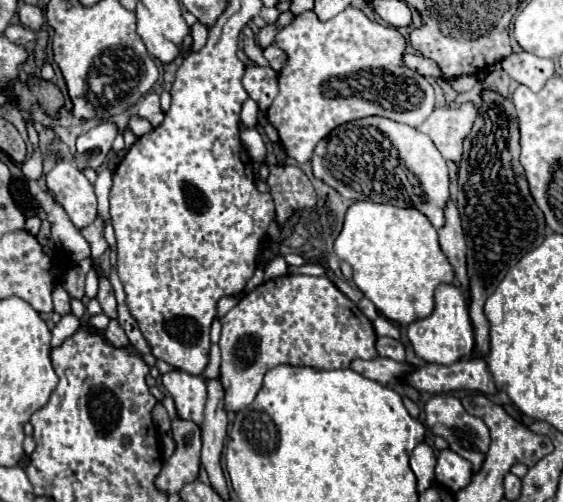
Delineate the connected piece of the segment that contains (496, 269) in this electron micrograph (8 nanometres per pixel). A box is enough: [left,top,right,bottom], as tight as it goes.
[458,93,546,357]

